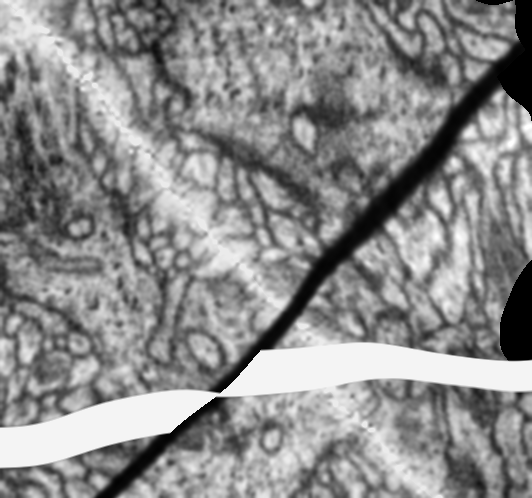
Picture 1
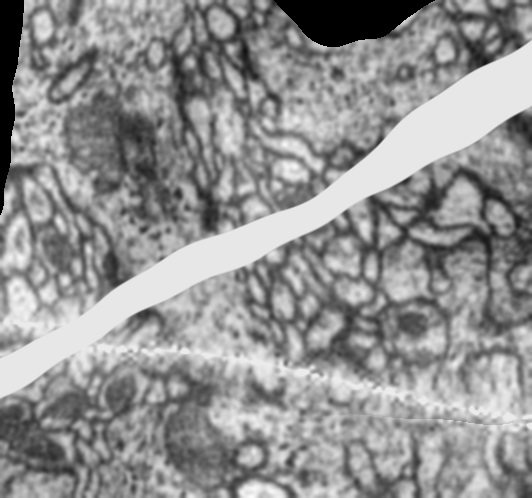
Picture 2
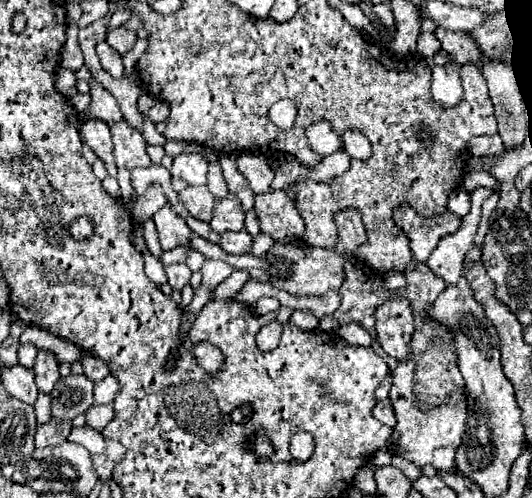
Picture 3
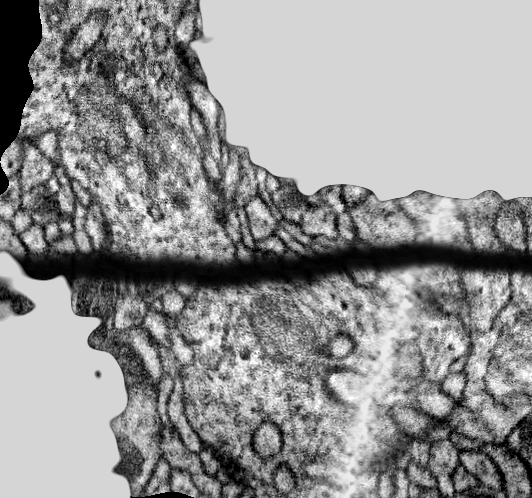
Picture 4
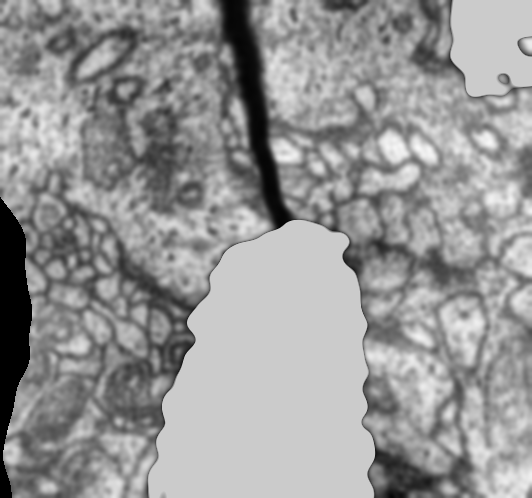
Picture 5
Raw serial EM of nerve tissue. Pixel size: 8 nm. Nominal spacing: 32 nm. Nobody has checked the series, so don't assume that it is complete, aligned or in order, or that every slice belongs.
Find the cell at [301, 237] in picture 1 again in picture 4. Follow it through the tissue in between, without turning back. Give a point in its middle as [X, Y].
[379, 226]

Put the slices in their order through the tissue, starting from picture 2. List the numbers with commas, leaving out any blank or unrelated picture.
2, 4, 5, 3, 1

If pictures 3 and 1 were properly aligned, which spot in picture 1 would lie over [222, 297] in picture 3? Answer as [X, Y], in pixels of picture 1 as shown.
[208, 277]

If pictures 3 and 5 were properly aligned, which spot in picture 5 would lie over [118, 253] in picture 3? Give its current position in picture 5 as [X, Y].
[237, 220]

